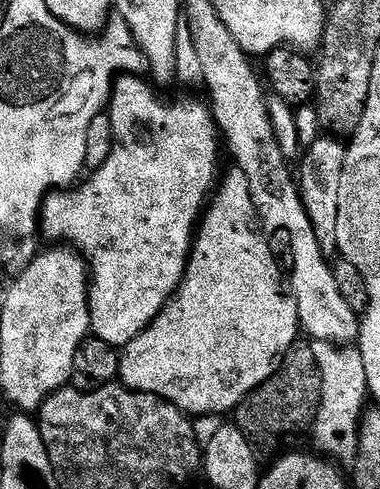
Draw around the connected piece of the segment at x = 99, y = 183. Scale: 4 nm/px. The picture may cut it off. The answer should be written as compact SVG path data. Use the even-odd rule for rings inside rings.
M124 74L118 75L114 79L113 94L107 105L107 115L111 118L115 134L111 158L107 158L107 162L103 162L103 166L99 166L92 173L93 177L82 188L73 186L68 190L50 192L45 198L44 204L41 205L39 217L39 228L42 233L45 231L49 236L62 236L65 239L62 241L71 242L76 251L87 254L87 264L91 269L89 281L91 332L92 335L98 336L103 342L112 344L118 350L124 349L126 344L131 343L161 313L163 306L173 297L173 293L181 285L181 280L185 277L185 265L189 263L189 254L195 239L195 229L207 207L207 201L214 195L215 185L219 180L217 151L220 148L222 151L223 148L222 141L219 139L219 127L214 119L213 109L208 103L202 102L200 104L197 100L161 100L160 94L156 92L158 89L148 79L146 80L141 76L124 76Z

